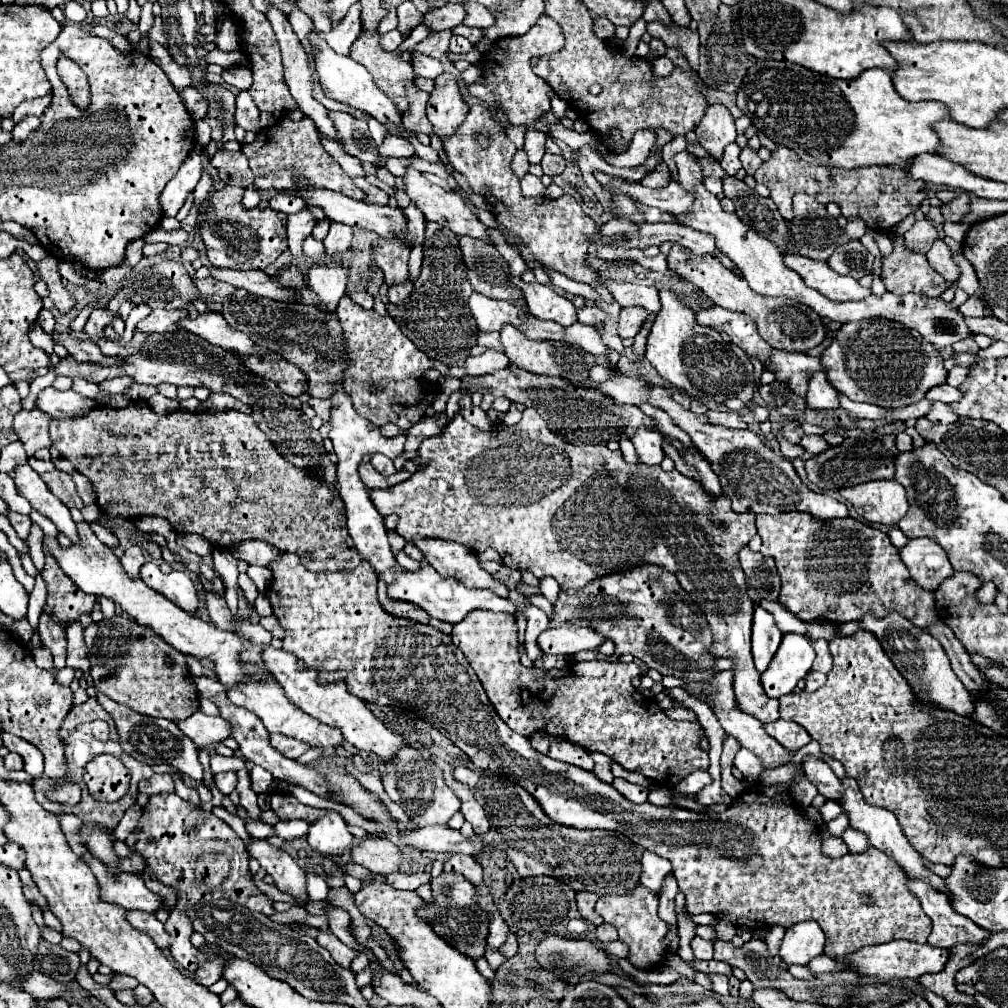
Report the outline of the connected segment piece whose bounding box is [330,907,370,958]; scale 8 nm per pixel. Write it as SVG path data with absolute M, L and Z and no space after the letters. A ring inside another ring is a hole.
M340 907L332 908L330 910L330 930L332 933L350 948L359 950L370 958L370 953L363 947L357 945L358 943L354 937L348 932L348 927L351 923L351 917L348 912Z

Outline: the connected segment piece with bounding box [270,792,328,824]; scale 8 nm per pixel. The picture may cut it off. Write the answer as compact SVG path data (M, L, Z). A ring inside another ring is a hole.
M272 792L272 794L270 794L270 806L272 806L272 810L278 814L280 820L302 818L302 820L308 820L310 824L316 822L318 818L322 818L322 814L328 812L328 810L304 806L304 804L300 804L296 798L292 798L292 796L284 794L284 792Z

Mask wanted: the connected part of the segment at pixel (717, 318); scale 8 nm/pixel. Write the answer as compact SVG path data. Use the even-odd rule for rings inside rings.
M714 306L714 308L708 308L708 310L700 310L696 314L696 320L698 320L698 324L712 326L718 332L724 330L736 346L740 346L752 358L760 360L760 364L766 370L772 370L772 362L770 362L772 348L770 348L768 342L764 342L758 336L756 326L754 326L754 322L748 314L730 312L730 310L724 310L720 306Z

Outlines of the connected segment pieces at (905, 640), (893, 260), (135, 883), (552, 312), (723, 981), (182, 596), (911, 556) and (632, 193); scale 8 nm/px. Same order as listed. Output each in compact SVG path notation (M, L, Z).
M890 612L884 618L878 618L874 614L864 614L864 618L860 622L840 624L838 634L850 636L856 630L868 630L878 638L884 652L888 654L892 664L898 668L898 672L910 682L910 686L920 702L936 704L940 708L954 710L956 714L962 714L962 716L972 714L974 702L970 698L970 692L962 686L962 682L958 682L956 674L950 668L950 660L948 660L944 648L930 632L918 630L918 626L914 626L908 618L902 618L902 614L898 614L898 612Z
M892 236L894 252L882 260L882 278L888 292L898 296L918 292L928 296L940 296L946 286L944 278L934 272L922 254L914 254L904 248L902 236Z
M84 854L82 860L90 866L92 874L98 878L100 884L100 896L106 902L118 904L126 910L142 910L142 912L158 912L162 908L162 896L148 890L142 878L136 878L134 874L122 872L120 876L114 878L102 862L98 862L94 856Z
M518 282L518 286L524 290L528 312L540 320L554 320L562 326L574 324L576 318L576 308L574 304L556 294L550 286L538 284L538 282Z
M713 974L708 977L711 979L713 991L720 995L729 995L728 978L721 974Z
M144 562L140 568L140 578L156 592L164 594L168 600L172 600L182 610L194 614L198 606L198 594L196 586L190 580L190 576L184 570L172 570L170 574L164 574L154 562Z
M912 538L900 550L900 558L910 570L910 576L924 588L934 592L938 584L954 570L946 558L942 546L928 538Z
M594 172L594 176L598 178L598 182L608 184L610 188L624 192L626 196L634 198L636 202L642 202L646 206L656 206L662 212L670 212L674 216L690 214L690 206L694 204L694 194L690 194L690 190L682 190L678 178L672 178L666 188L652 190L652 188L644 188L640 182L630 184L630 182L624 182L620 178L606 176L602 172Z

